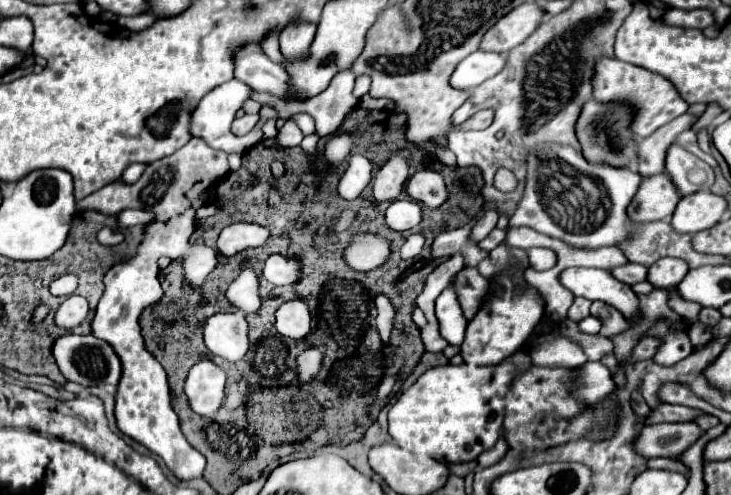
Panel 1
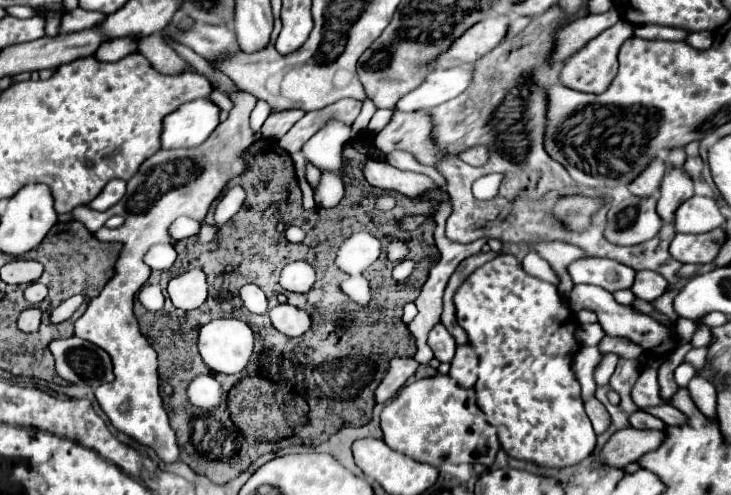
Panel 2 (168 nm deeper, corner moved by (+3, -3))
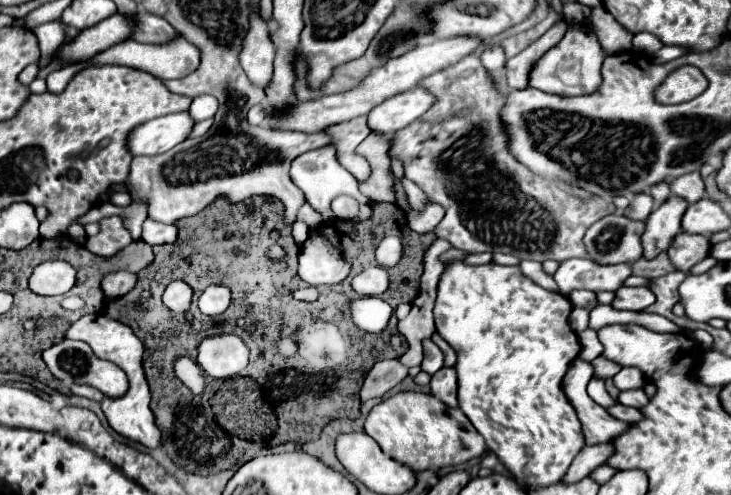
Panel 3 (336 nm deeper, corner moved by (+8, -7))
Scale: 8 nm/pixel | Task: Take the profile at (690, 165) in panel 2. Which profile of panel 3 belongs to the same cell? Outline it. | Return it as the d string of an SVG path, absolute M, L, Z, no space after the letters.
M688 173L688 175L682 175L678 177L676 181L670 183L672 187L672 193L676 197L682 197L684 201L688 203L696 203L700 199L706 197L706 189L704 189L704 181L698 173Z

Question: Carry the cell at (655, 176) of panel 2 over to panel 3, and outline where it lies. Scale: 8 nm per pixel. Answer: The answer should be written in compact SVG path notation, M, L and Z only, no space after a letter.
M638 193L634 195L634 201L630 203L628 209L624 209L622 213L628 215L628 219L636 219L636 221L646 221L648 215L654 209L654 199L648 193Z

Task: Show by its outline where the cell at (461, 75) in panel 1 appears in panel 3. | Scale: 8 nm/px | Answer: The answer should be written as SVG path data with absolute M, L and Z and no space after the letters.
M414 87L376 105L368 115L368 127L374 133L396 133L418 119L434 103L434 95L422 87Z

